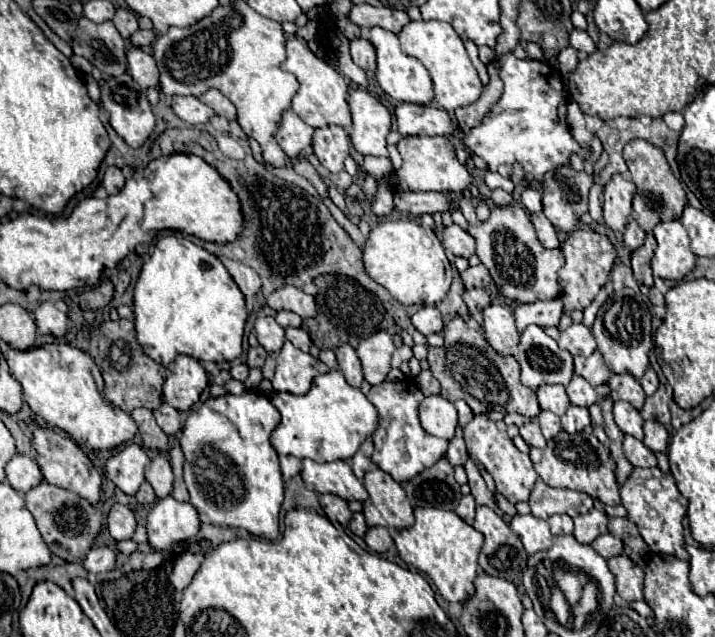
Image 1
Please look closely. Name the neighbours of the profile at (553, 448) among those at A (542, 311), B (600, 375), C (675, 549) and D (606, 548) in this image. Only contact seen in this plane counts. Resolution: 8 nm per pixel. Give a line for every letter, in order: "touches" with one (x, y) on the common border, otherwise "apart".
A: apart
B: apart
C: touches (619, 495)
D: apart

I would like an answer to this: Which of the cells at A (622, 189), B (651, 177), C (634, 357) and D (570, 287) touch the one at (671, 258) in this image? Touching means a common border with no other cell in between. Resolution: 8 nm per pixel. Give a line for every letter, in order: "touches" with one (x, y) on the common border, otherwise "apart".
A: apart
B: touches (664, 221)
C: apart
D: apart

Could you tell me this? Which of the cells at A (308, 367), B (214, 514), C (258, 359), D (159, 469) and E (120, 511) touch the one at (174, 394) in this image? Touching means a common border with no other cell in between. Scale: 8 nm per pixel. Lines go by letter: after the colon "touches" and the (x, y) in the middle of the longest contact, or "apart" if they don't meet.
A: apart
B: touches (195, 406)
C: apart
D: apart
E: apart

